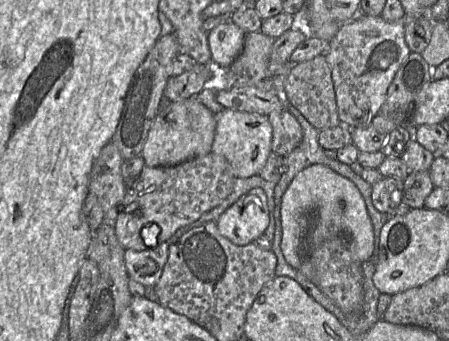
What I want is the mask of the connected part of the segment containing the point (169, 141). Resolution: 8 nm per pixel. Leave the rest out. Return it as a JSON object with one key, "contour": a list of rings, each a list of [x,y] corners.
{"contour":[[[196,96],[171,102],[156,115],[141,156],[150,167],[174,166],[211,152],[216,130],[215,114],[196,99]]]}

